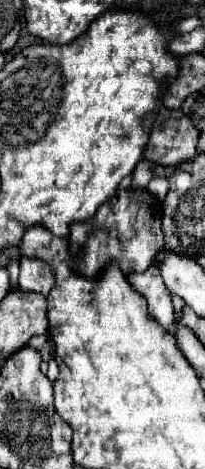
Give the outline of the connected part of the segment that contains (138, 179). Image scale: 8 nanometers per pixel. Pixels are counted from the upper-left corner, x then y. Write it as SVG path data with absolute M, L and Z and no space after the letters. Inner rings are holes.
M141 161L135 167L135 171L133 171L133 183L131 183L133 189L145 189L147 187L147 183L151 179L151 173L149 173L151 167L153 167L153 163L149 163L149 161Z

